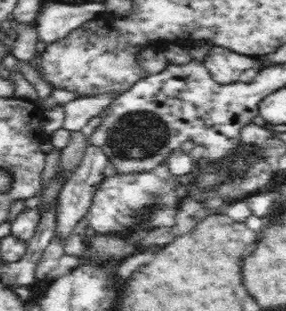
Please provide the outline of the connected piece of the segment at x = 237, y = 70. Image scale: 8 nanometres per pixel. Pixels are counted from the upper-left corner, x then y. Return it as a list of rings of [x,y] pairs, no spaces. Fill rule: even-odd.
[[[214,46],[210,55],[204,59],[202,64],[210,72],[211,78],[220,84],[228,84],[240,81],[240,75],[247,69],[264,68],[261,59],[254,59],[255,56],[240,55],[225,47]]]

